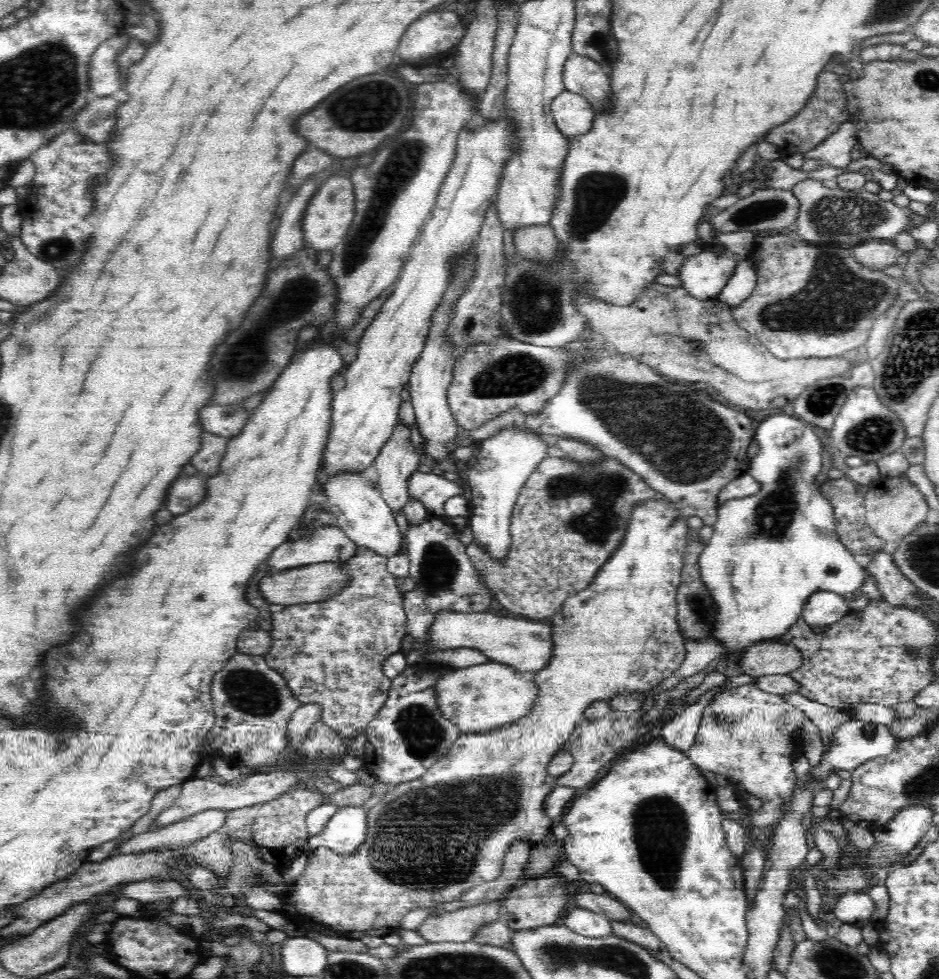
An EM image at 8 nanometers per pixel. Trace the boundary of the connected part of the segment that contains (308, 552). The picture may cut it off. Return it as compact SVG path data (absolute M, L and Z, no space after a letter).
M316 523L316 528L307 539L288 540L278 546L272 555L265 561L273 573L324 562L345 562L356 555L358 546L353 543L346 533L334 525L324 526Z

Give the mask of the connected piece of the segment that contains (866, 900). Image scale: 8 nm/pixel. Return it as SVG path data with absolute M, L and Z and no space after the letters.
M856 891L838 897L832 912L843 923L854 924L866 918L869 919L874 910L876 910L876 906L868 895L868 891Z

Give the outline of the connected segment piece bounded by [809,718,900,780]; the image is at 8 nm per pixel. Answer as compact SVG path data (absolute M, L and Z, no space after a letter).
M849 718L844 724L836 727L828 751L823 754L819 765L815 769L809 770L809 774L813 780L825 780L828 774L834 770L853 771L860 764L866 763L867 760L886 756L895 751L898 739L900 738L896 738L890 733L888 725Z

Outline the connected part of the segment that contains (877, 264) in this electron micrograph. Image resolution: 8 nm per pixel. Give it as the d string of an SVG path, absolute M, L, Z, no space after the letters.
M870 238L852 248L853 257L868 268L874 270L884 269L885 266L892 266L898 262L898 248L894 240Z

